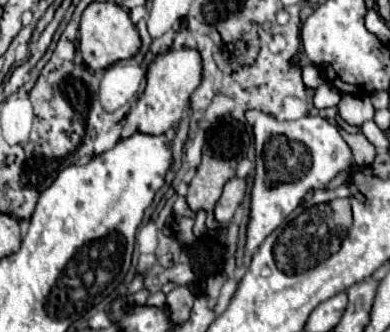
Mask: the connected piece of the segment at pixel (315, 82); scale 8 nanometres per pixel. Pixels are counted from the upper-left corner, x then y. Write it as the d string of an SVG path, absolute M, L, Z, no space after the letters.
M309 64L309 66L305 66L303 68L303 84L307 86L307 88L319 88L321 84L325 84L325 80L323 80L323 76L321 76L321 70L317 68L317 66L313 66L313 64Z

